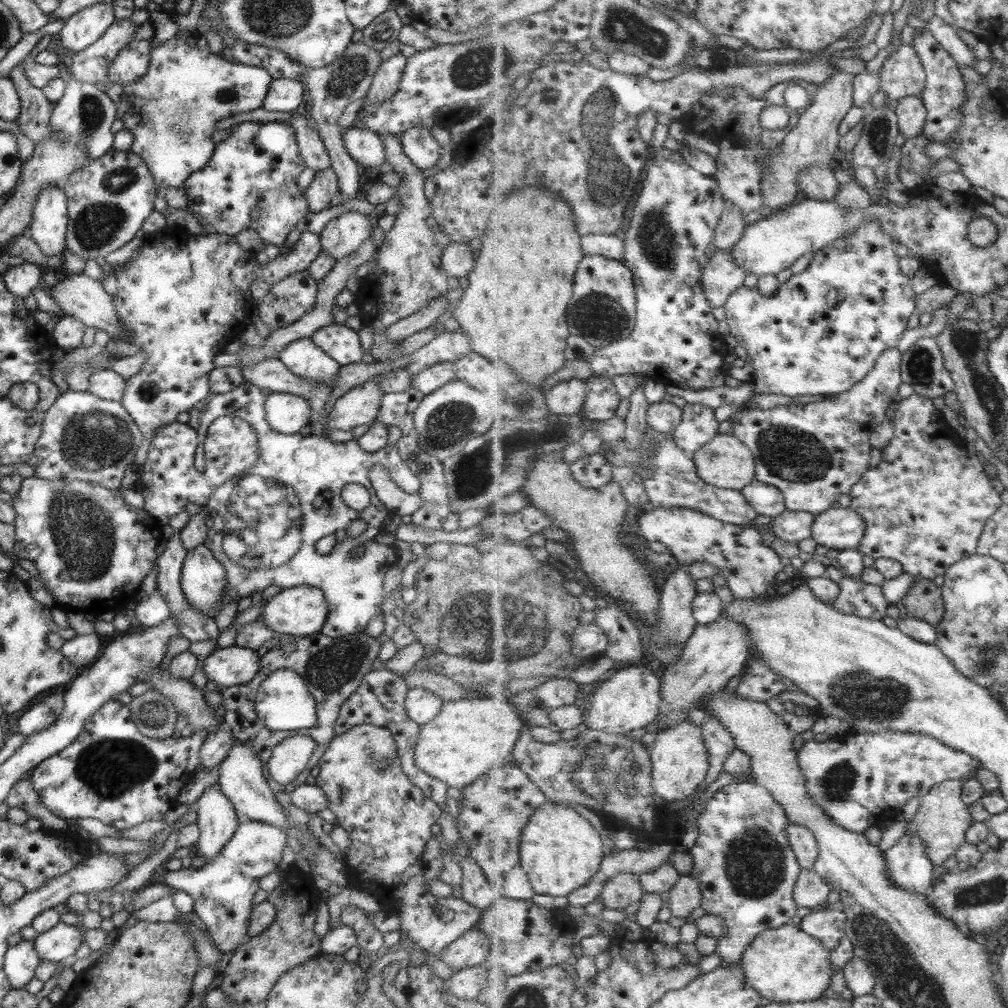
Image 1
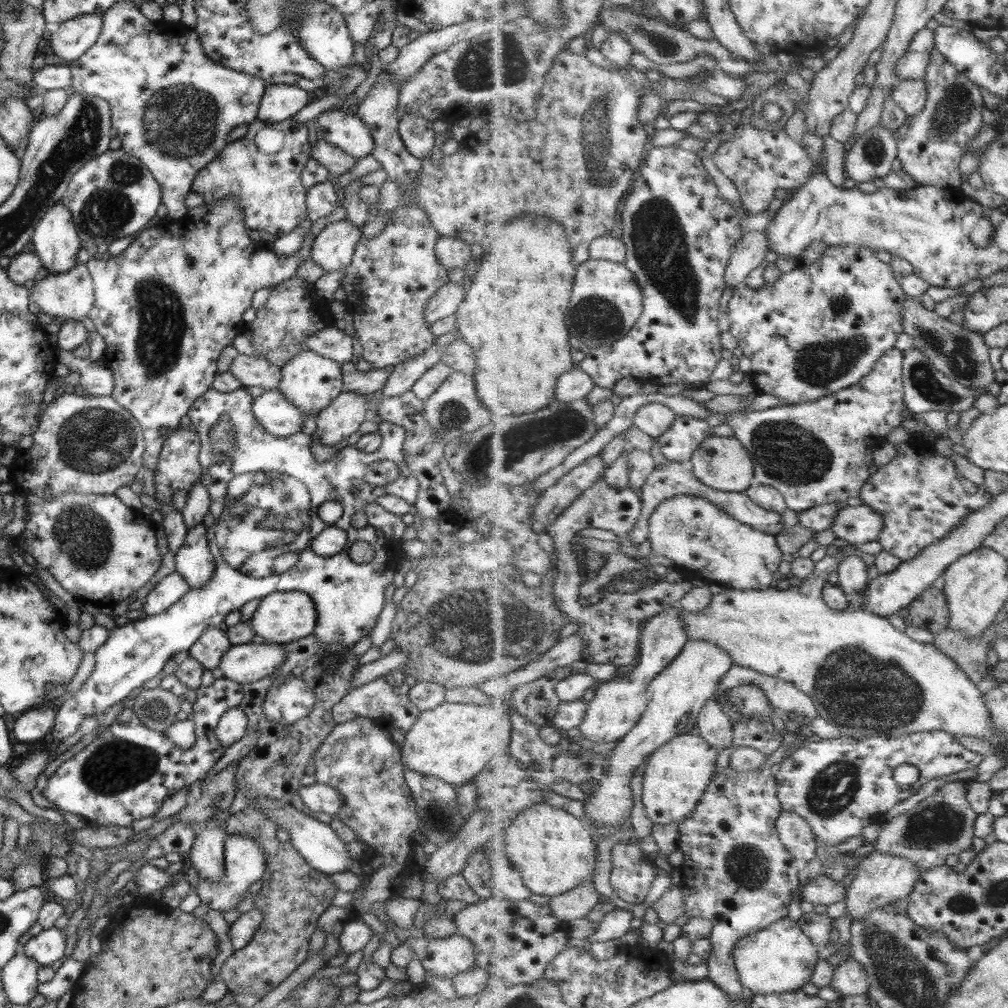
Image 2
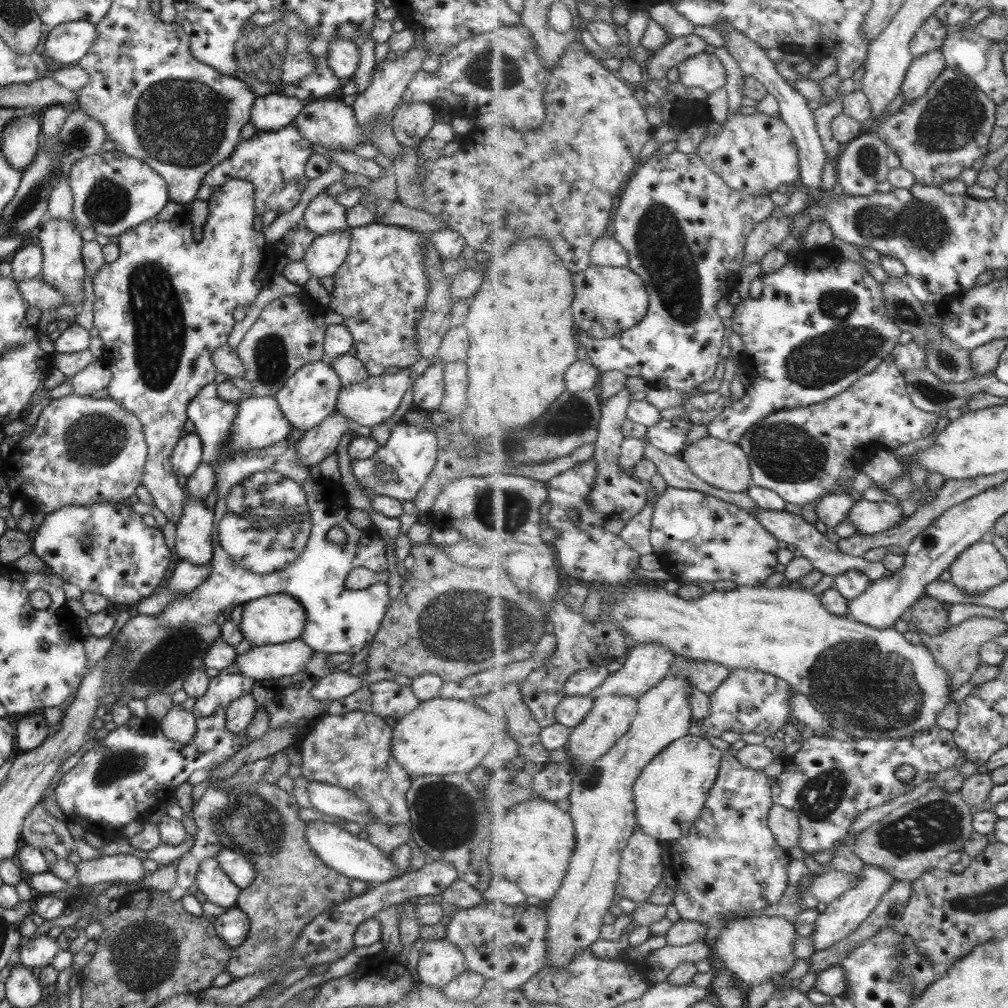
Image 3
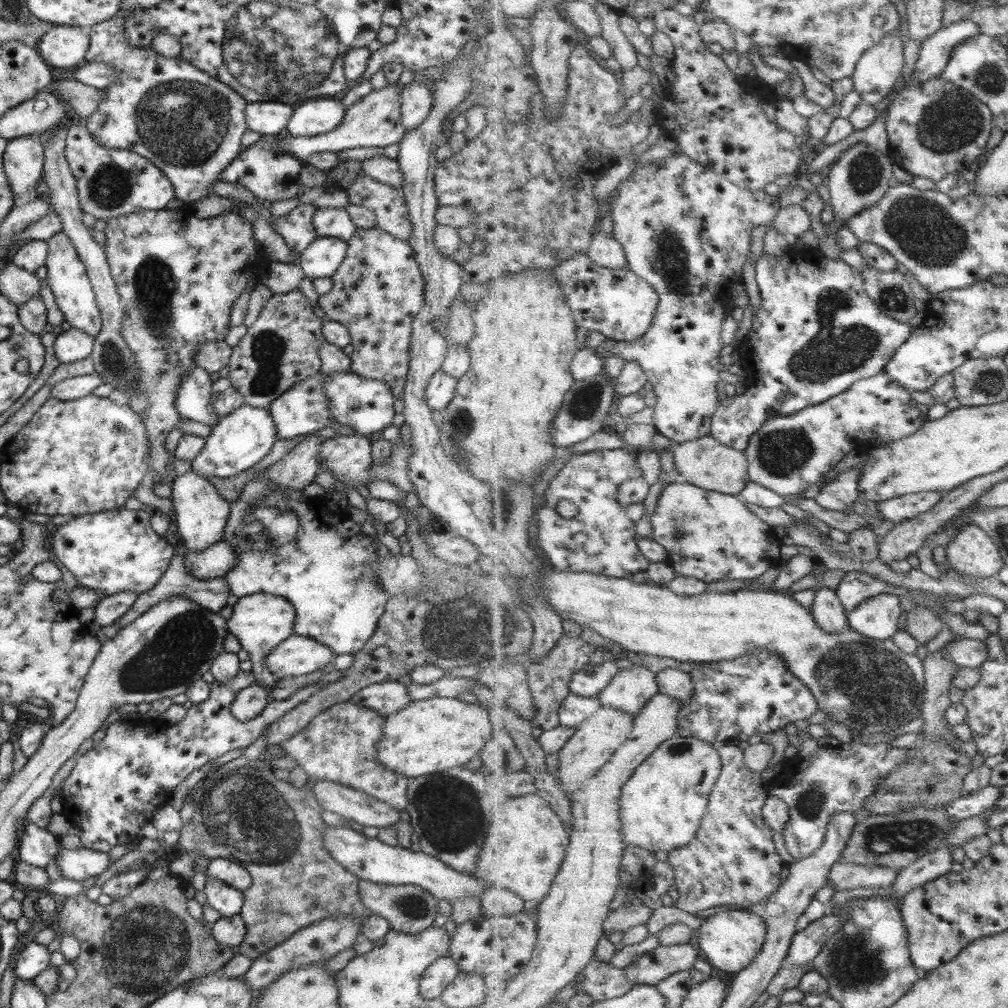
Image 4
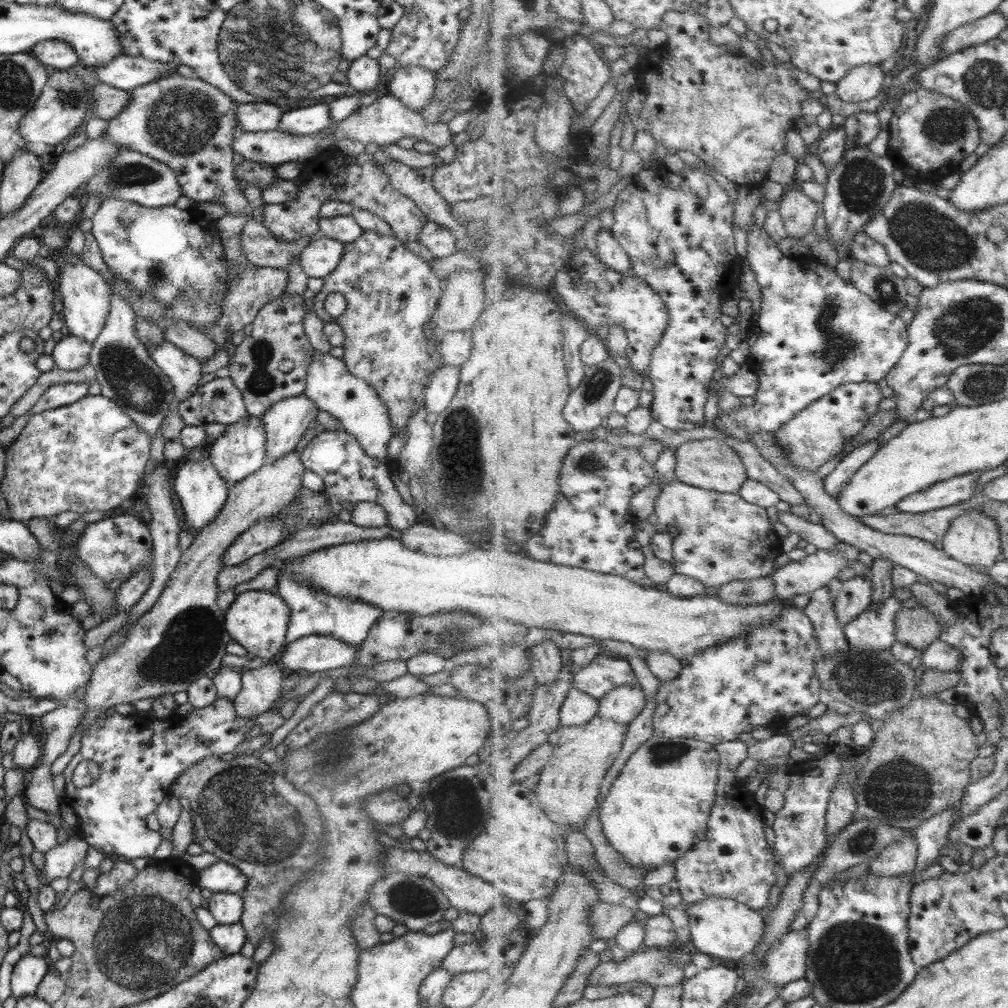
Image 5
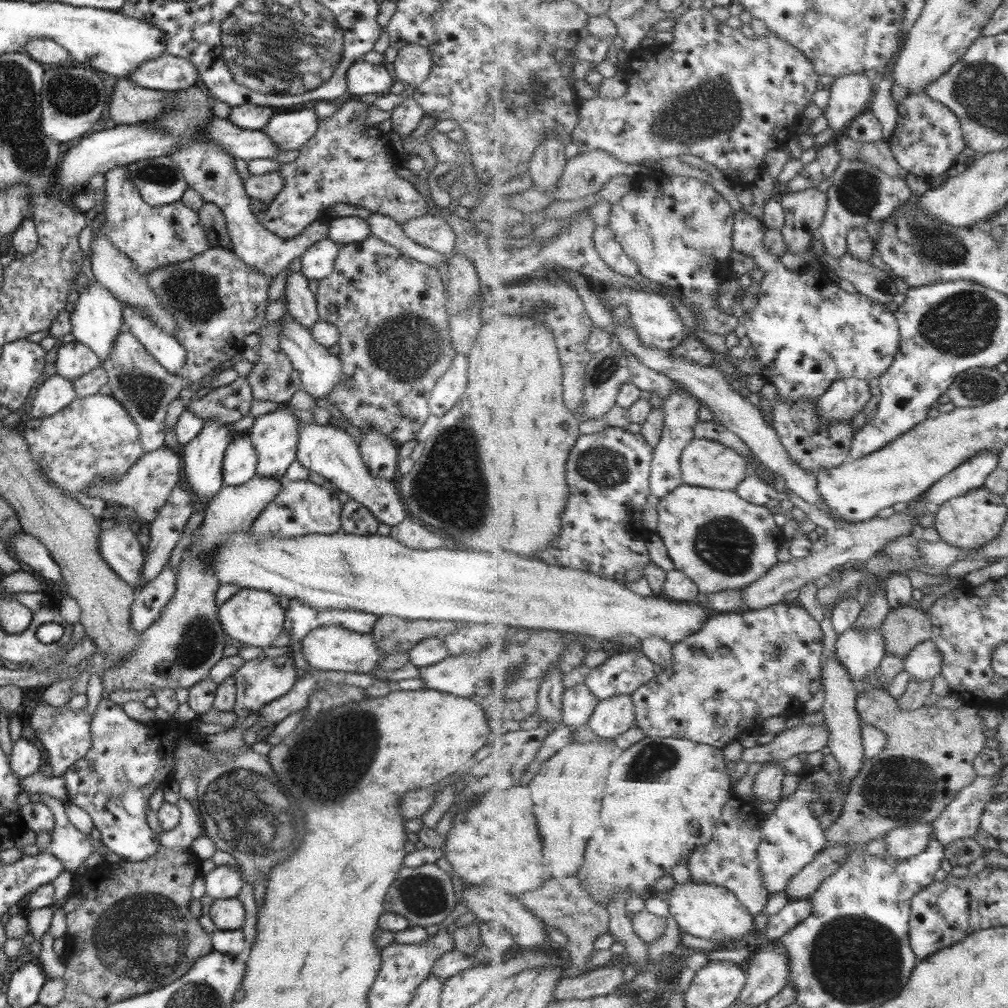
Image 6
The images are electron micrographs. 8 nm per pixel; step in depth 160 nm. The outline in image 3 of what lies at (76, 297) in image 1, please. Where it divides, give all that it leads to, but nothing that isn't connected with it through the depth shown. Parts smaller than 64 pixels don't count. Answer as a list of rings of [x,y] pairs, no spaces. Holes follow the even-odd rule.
[[[25,280],[17,283],[17,290],[28,306],[39,310],[51,310],[66,302],[63,293],[57,292],[49,284],[39,280]]]

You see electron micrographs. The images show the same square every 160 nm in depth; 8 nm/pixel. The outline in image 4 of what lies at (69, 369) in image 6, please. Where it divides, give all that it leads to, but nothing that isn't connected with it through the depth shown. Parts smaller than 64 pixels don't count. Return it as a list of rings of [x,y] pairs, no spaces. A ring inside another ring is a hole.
[[[71,327],[56,336],[53,344],[55,357],[60,363],[83,360],[83,358],[90,356],[93,340],[93,336]]]

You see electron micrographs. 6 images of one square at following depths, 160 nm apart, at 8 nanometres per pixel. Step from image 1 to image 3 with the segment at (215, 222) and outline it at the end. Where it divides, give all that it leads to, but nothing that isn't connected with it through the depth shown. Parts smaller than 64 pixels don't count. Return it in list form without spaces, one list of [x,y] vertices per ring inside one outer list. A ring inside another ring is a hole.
[[[293,122],[276,131],[259,132],[259,136],[253,134],[249,140],[241,139],[227,158],[208,170],[202,178],[202,184],[213,189],[229,180],[243,180],[252,186],[254,214],[257,217],[261,218],[267,210],[274,212],[276,216],[281,215],[297,204],[307,184],[304,166],[313,153],[311,146]]]

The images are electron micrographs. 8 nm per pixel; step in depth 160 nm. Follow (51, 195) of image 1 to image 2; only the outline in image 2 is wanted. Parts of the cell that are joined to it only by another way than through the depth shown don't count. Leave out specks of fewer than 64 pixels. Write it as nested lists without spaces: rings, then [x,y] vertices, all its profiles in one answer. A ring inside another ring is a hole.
[[[59,201],[49,207],[43,218],[35,225],[28,248],[39,258],[42,268],[47,271],[48,275],[65,274],[67,270],[77,266],[75,258],[81,244],[77,239],[70,213]]]

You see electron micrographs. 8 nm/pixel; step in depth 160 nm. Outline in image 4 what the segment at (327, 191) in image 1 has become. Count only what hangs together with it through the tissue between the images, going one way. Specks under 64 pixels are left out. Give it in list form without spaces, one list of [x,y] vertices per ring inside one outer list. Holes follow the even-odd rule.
[[[316,208],[311,225],[317,237],[337,238],[342,242],[347,242],[357,230],[344,208],[323,210]]]

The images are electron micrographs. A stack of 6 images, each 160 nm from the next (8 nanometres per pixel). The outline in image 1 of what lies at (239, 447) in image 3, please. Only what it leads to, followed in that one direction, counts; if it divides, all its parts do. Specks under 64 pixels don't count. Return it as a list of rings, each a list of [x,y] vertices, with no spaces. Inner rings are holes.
[[[273,392],[264,402],[266,421],[273,430],[283,434],[295,434],[310,421],[309,403],[300,396]]]

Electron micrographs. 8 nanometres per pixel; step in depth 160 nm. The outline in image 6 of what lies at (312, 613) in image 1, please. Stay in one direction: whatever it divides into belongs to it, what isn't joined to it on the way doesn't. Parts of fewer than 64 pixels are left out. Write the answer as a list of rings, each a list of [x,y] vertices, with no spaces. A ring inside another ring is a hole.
[[[242,588],[218,607],[218,619],[227,637],[255,648],[267,648],[283,631],[285,612],[277,597],[262,590]]]

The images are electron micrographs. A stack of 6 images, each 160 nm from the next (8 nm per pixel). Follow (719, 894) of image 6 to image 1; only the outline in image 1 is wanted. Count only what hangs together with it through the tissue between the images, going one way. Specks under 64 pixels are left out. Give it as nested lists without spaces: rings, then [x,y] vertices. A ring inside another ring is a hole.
[[[786,924],[763,931],[750,944],[742,958],[747,982],[768,1002],[809,1002],[817,1000],[829,989],[833,980],[830,950],[800,925]]]

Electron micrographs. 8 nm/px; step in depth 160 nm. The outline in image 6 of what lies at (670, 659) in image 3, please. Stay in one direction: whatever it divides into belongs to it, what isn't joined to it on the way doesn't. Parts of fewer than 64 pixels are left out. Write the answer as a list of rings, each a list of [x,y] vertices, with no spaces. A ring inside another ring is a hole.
[[[621,695],[600,700],[587,726],[599,737],[607,740],[615,740],[627,730],[634,729],[635,704],[631,696]]]

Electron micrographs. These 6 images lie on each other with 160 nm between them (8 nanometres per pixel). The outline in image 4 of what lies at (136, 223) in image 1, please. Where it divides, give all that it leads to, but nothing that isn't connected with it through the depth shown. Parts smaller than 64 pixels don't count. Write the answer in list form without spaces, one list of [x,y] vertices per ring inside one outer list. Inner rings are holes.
[[[71,125],[66,132],[64,157],[68,162],[76,182],[78,206],[85,214],[90,214],[96,220],[107,221],[120,215],[127,215],[139,210],[162,210],[174,198],[174,190],[165,175],[153,166],[146,158],[129,150],[112,149],[97,145],[91,140],[88,130],[81,125]]]

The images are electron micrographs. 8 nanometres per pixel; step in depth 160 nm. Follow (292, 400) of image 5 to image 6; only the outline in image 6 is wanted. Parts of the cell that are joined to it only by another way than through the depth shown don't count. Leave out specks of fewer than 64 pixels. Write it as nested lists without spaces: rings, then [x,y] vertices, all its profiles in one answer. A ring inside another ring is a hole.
[[[289,407],[269,411],[256,417],[249,430],[251,444],[257,453],[255,472],[260,477],[283,478],[283,474],[296,455],[300,422]]]

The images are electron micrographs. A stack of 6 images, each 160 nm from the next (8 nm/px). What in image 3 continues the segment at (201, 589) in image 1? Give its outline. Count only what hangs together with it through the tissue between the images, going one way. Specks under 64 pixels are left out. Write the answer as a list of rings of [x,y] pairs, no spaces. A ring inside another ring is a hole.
[[[185,486],[183,490],[184,499],[174,539],[174,560],[204,566],[211,560],[212,509],[204,505],[203,498],[189,497]]]

